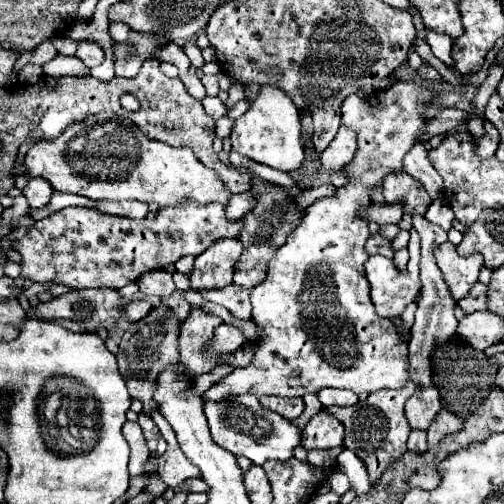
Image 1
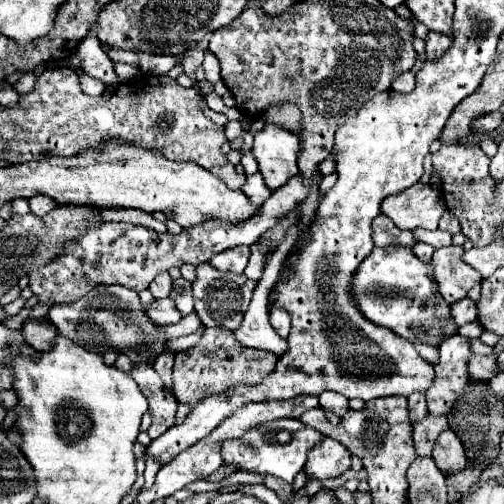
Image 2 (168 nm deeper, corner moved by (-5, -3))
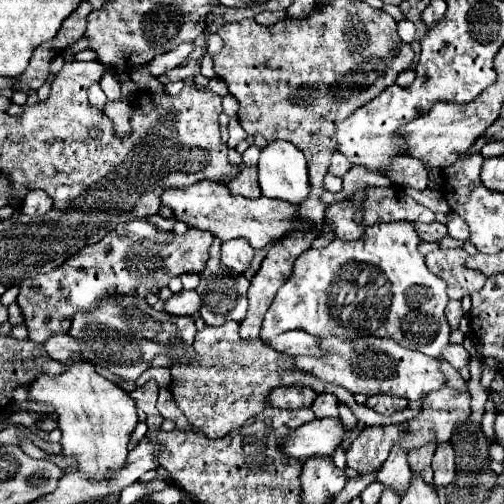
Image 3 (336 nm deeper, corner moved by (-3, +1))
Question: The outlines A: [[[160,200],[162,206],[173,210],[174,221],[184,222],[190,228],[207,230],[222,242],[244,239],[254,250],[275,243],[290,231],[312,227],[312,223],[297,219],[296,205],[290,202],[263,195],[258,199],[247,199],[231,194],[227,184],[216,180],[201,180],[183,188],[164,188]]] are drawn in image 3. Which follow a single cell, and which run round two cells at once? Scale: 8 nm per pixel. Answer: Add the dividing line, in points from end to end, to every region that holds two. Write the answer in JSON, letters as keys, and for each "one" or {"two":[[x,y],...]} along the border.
{"A":"one"}

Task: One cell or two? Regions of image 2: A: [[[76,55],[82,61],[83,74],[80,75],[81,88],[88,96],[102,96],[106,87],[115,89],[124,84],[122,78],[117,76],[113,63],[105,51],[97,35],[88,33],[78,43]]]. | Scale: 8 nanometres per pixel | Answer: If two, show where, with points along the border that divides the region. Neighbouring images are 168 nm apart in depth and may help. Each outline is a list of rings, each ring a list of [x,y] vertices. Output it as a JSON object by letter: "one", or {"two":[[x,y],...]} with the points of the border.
{"A":{"two":[[83,73],[95,77],[106,86]]}}

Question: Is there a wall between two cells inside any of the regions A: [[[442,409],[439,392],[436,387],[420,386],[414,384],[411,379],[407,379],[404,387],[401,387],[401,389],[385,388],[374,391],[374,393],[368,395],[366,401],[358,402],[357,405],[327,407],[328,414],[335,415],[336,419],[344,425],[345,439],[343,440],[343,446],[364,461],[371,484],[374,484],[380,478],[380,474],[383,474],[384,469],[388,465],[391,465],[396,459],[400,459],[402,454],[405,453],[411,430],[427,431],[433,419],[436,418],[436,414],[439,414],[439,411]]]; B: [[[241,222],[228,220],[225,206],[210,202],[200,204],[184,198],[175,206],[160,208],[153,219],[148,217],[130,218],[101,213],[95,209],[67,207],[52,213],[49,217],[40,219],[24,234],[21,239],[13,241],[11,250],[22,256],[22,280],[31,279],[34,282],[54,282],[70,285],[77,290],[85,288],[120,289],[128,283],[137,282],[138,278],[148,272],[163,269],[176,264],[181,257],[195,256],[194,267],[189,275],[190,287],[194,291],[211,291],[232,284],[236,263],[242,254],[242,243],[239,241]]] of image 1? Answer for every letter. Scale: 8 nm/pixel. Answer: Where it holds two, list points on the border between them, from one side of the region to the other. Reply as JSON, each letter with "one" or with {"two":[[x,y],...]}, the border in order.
{"A":{"two":[[417,385],[404,404],[404,417],[411,429]]},"B":{"two":[[238,238],[218,238],[195,256]]}}

